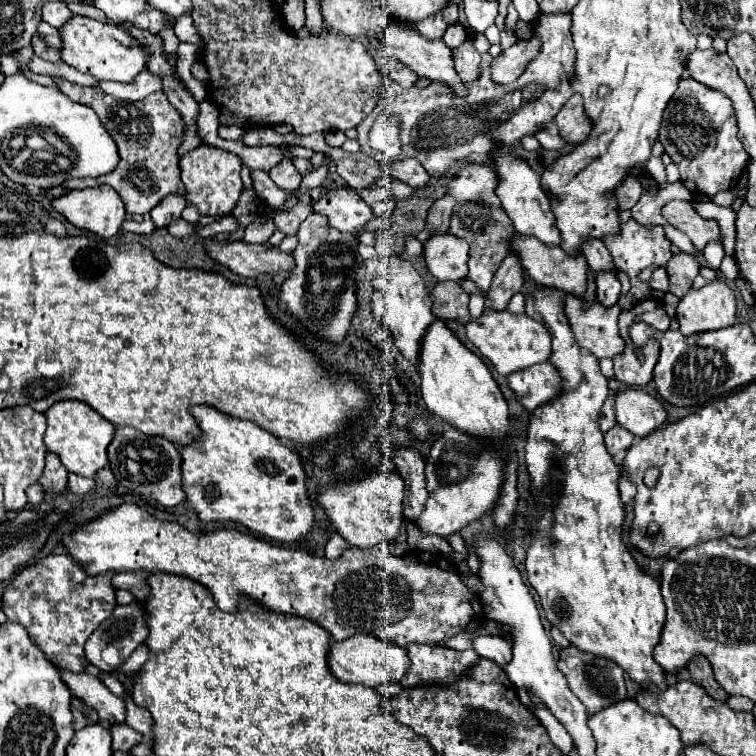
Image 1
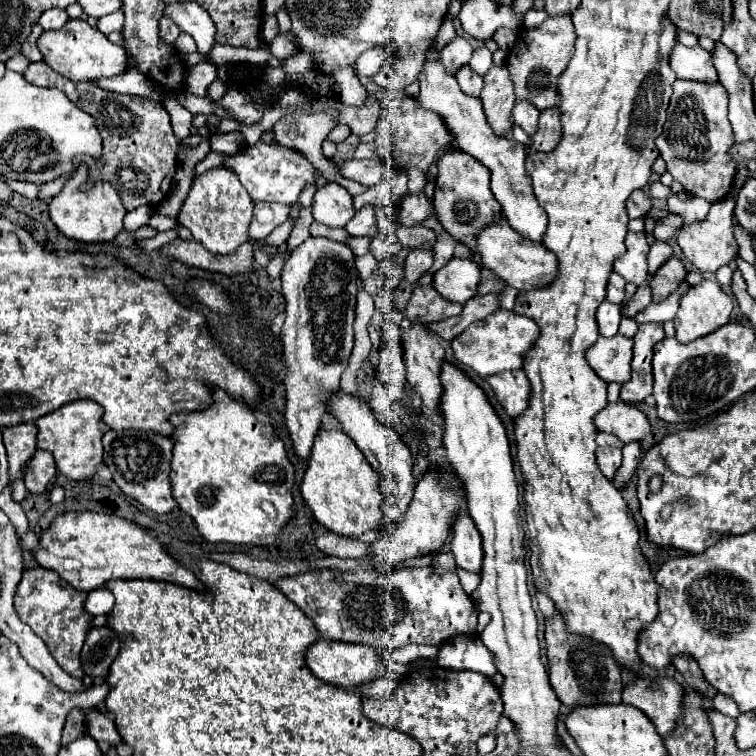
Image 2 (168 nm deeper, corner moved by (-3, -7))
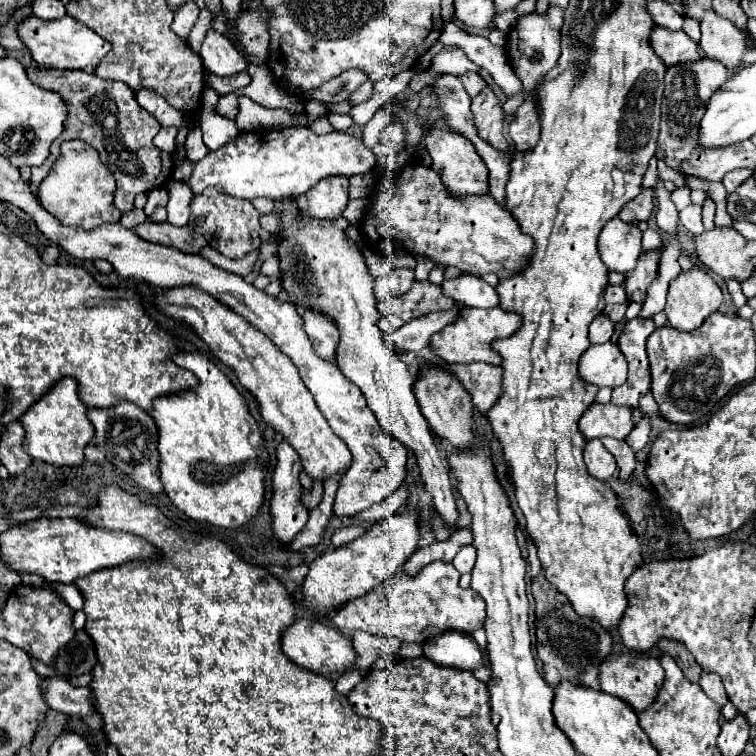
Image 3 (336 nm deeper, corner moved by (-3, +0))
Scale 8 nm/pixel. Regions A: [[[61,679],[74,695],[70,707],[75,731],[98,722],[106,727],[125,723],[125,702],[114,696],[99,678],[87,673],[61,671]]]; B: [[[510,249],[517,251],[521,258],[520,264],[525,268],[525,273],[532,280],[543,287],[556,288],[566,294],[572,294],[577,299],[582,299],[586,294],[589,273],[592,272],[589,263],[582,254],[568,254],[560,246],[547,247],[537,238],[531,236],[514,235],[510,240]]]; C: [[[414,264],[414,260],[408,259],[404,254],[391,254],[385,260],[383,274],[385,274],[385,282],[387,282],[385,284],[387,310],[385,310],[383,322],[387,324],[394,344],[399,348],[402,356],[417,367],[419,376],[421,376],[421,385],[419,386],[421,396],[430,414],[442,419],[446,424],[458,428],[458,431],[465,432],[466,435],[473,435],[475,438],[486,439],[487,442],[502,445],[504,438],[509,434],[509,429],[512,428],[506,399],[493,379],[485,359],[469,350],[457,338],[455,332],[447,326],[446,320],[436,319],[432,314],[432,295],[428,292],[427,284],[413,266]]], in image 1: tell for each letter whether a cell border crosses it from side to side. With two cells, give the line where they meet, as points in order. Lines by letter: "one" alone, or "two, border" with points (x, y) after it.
A: two, border (74, 697), (80, 698), (87, 703), (97, 713), (99, 721)
B: one
C: two, border (436, 319), (420, 339), (417, 365)

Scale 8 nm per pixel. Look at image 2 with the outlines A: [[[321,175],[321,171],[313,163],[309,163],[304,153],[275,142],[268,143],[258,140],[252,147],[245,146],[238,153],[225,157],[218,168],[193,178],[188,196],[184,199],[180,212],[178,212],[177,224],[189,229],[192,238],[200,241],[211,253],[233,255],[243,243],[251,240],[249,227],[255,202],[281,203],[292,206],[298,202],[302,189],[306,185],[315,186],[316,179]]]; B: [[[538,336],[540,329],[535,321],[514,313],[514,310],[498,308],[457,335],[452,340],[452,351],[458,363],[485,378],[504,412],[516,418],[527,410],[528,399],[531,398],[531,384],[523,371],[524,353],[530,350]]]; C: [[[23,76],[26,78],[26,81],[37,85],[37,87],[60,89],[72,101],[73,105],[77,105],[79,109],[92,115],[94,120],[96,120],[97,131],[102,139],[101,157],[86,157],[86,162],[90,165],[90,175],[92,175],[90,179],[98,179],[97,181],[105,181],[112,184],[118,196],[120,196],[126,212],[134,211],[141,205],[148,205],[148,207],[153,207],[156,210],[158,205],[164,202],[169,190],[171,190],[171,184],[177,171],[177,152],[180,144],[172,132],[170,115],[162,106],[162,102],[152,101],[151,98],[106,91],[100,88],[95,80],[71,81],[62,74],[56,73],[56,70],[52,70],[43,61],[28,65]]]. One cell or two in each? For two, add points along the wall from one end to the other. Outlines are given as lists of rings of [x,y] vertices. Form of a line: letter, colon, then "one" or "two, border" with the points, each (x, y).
A: two, border (218, 166), (231, 170), (254, 202)
B: two, border (522, 369), (503, 370), (484, 377)
C: one

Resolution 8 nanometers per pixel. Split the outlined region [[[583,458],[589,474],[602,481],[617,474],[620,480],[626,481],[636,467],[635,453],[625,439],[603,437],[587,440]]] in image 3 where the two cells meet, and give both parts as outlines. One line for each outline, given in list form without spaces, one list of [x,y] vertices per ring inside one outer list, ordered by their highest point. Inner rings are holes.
[[[603,437],[601,441],[617,462],[620,480],[628,480],[636,467],[635,453],[633,450],[626,444],[625,439],[619,440],[612,437]]]
[[[601,439],[587,440],[586,449],[583,452],[586,469],[593,478],[606,481],[611,476],[618,474],[617,462],[602,444]]]

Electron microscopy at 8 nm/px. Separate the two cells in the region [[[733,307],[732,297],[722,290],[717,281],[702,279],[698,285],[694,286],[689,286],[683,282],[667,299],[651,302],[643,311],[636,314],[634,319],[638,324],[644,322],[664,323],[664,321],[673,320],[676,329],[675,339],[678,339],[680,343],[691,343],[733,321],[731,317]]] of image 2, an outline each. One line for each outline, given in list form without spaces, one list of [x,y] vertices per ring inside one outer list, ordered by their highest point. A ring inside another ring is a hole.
[[[702,279],[698,285],[689,286],[686,292],[680,297],[678,311],[674,316],[675,339],[680,343],[691,343],[695,339],[712,333],[726,323],[733,321],[731,314],[734,301],[730,295],[722,290],[717,281]]]
[[[683,282],[678,286],[674,293],[670,294],[667,299],[660,302],[651,302],[644,308],[643,311],[636,314],[634,319],[636,323],[641,324],[644,322],[664,323],[664,321],[672,321],[680,302],[680,297],[688,289],[689,285]]]

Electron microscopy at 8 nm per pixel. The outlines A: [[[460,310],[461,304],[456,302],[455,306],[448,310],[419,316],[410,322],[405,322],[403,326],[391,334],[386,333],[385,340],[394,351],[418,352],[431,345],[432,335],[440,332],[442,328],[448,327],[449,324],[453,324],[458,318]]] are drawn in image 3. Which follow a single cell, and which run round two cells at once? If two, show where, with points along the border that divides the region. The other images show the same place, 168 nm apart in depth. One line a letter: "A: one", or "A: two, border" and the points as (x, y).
A: one

